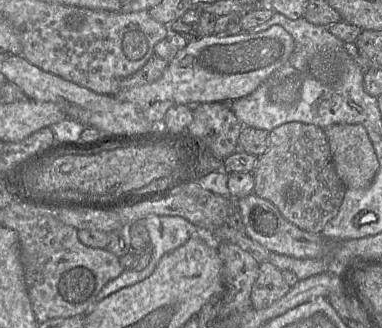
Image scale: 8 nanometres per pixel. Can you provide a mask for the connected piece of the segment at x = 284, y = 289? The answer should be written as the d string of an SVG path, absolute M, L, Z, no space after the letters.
M262 262L251 290L252 307L255 309L267 308L286 295L291 288L279 268L270 262Z

